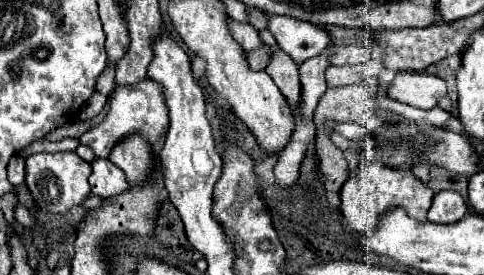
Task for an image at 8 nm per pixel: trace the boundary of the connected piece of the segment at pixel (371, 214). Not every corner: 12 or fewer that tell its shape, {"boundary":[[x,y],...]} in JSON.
{"boundary":[[362,165],[340,191],[350,229],[374,235],[394,207],[426,221],[432,189],[412,171]]}

